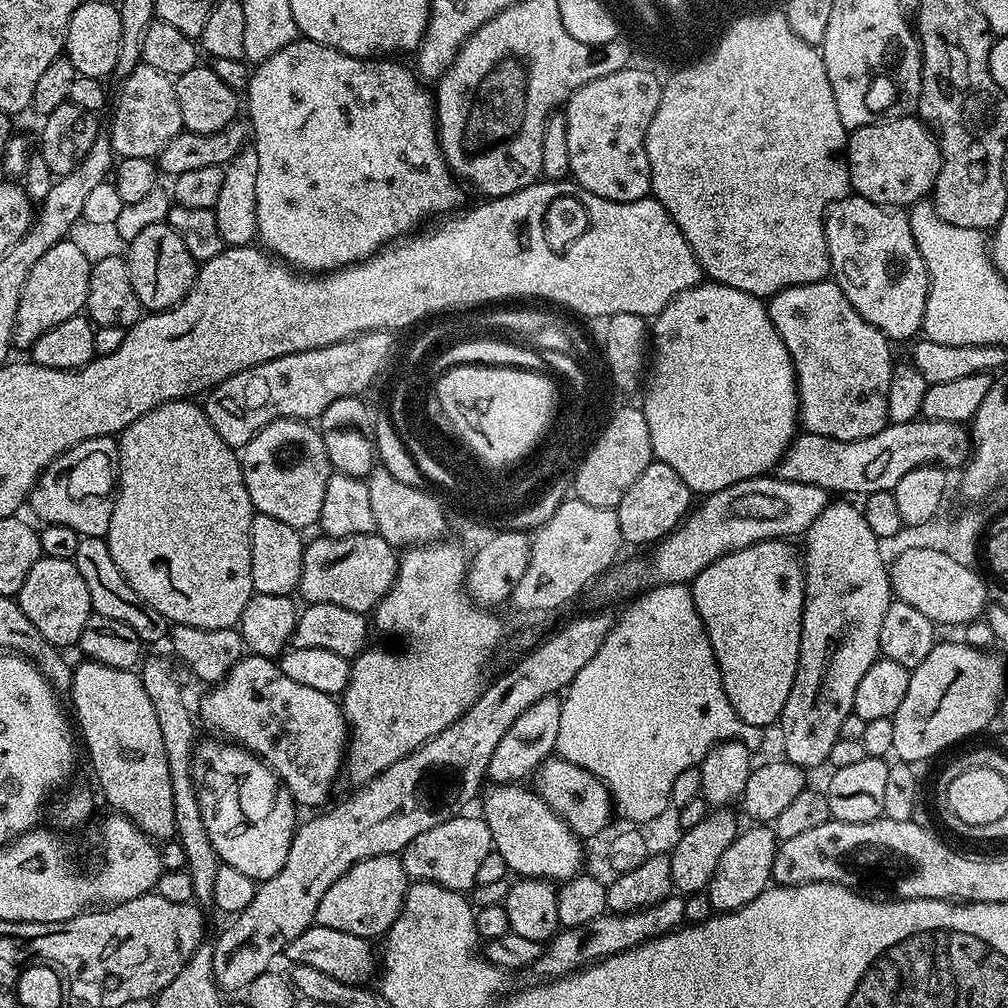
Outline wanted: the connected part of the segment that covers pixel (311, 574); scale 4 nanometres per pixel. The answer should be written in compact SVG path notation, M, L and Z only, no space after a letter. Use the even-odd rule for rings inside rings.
M375 531L346 537L318 536L304 545L299 595L304 595L309 604L330 602L334 606L346 606L346 610L371 613L396 581L397 549Z

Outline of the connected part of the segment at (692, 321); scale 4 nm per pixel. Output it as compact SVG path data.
M701 282L678 294L673 300L654 317L650 328L650 340L656 343L656 357L651 357L650 372L652 377L647 377L646 387L643 389L644 401L642 407L646 426L650 426L650 446L653 457L659 463L670 466L682 482L694 494L711 494L718 490L726 490L726 486L734 486L743 480L755 476L771 473L784 457L784 452L798 435L798 401L796 398L796 371L792 365L792 355L786 350L774 322L770 322L768 305L761 297L751 296L742 290L734 290L734 286L726 286L715 282Z

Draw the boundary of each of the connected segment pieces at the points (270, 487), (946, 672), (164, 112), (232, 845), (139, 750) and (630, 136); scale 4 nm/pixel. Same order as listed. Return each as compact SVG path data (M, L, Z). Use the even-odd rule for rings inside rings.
M275 420L250 438L239 457L246 490L256 512L278 518L278 522L286 522L286 526L297 530L319 525L327 480L334 472L319 427L307 420Z
M936 643L918 667L911 669L906 698L898 706L894 722L892 752L901 761L928 760L943 748L980 732L997 719L1004 696L1004 660L992 652L975 648L975 643Z
M141 62L119 83L120 89L114 92L114 103L110 108L112 125L109 128L107 125L106 128L113 153L120 158L159 157L170 142L170 138L185 131L182 106L178 106L178 94L173 77L162 74L162 70L154 70L154 66Z
M220 738L208 739L212 740L205 744L204 741L197 743L192 754L192 780L196 784L200 817L206 834L223 863L234 866L234 870L242 870L246 878L257 882L273 878L290 853L292 836L298 827L298 805L288 789L281 785L279 776L260 757L239 744Z
M87 658L81 661L72 668L71 711L83 747L84 744L88 747L88 760L96 771L96 780L112 807L109 809L134 821L157 842L173 839L176 823L170 766L166 762L166 746L162 746L162 729L158 727L150 694L146 694L135 671Z
M629 66L614 74L594 78L594 82L586 82L568 97L563 105L562 115L566 124L570 176L575 183L590 190L590 194L598 194L598 198L614 202L643 200L651 193L650 162L646 158L644 143L650 118L654 118L654 110L658 110L661 87L661 77L656 77L644 68Z

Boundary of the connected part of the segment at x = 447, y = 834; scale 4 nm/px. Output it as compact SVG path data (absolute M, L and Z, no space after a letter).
M479 815L451 816L446 822L418 834L403 850L402 859L406 874L413 881L429 880L455 892L467 893L476 887L478 870L486 855L494 851L490 826Z

